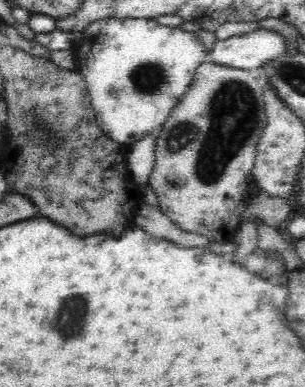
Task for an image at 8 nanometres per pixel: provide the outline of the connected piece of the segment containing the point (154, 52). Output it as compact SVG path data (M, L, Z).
M101 18L101 20L89 22L79 34L76 34L76 40L71 49L75 52L75 70L85 79L99 128L105 136L110 138L110 140L124 147L133 144L133 142L137 142L137 140L141 140L143 136L147 136L147 134L151 132L159 130L169 116L169 113L177 106L179 99L185 94L185 91L193 82L194 74L197 68L199 68L199 65L203 64L208 59L207 54L205 54L202 40L195 32L186 31L181 27L172 28L168 25L159 23L157 19L149 18Z

